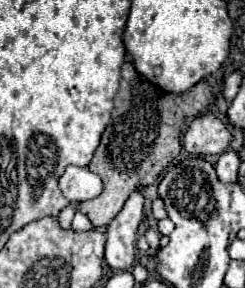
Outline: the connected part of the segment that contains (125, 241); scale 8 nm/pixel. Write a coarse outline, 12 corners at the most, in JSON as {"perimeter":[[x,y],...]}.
{"perimeter":[[132,191],[106,231],[106,263],[134,263],[144,195]]}

